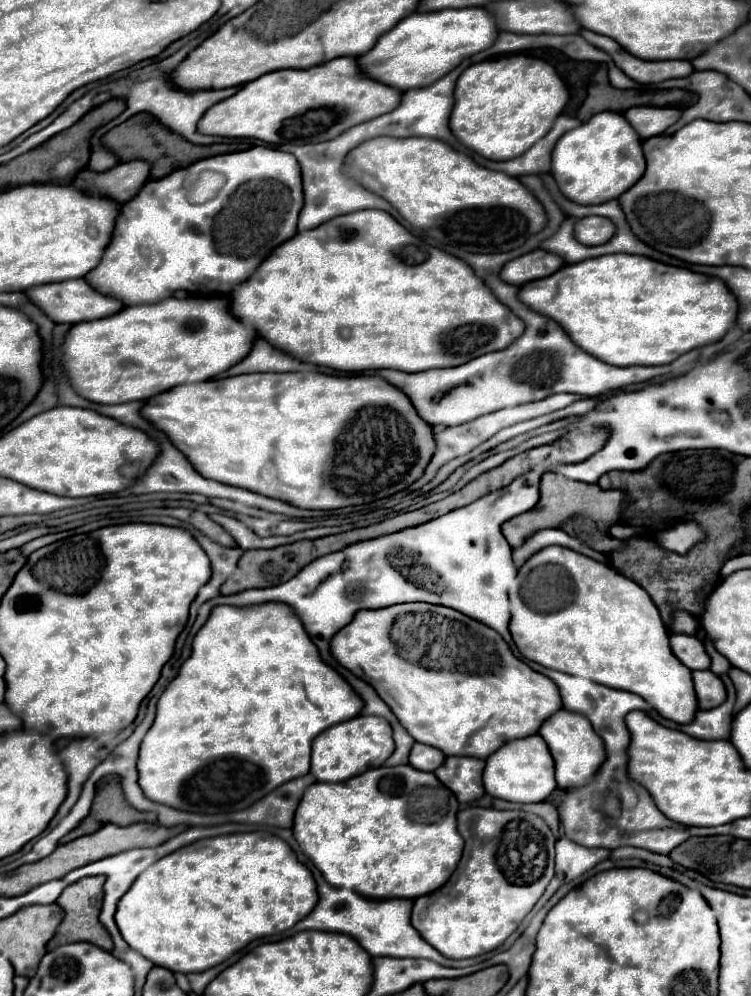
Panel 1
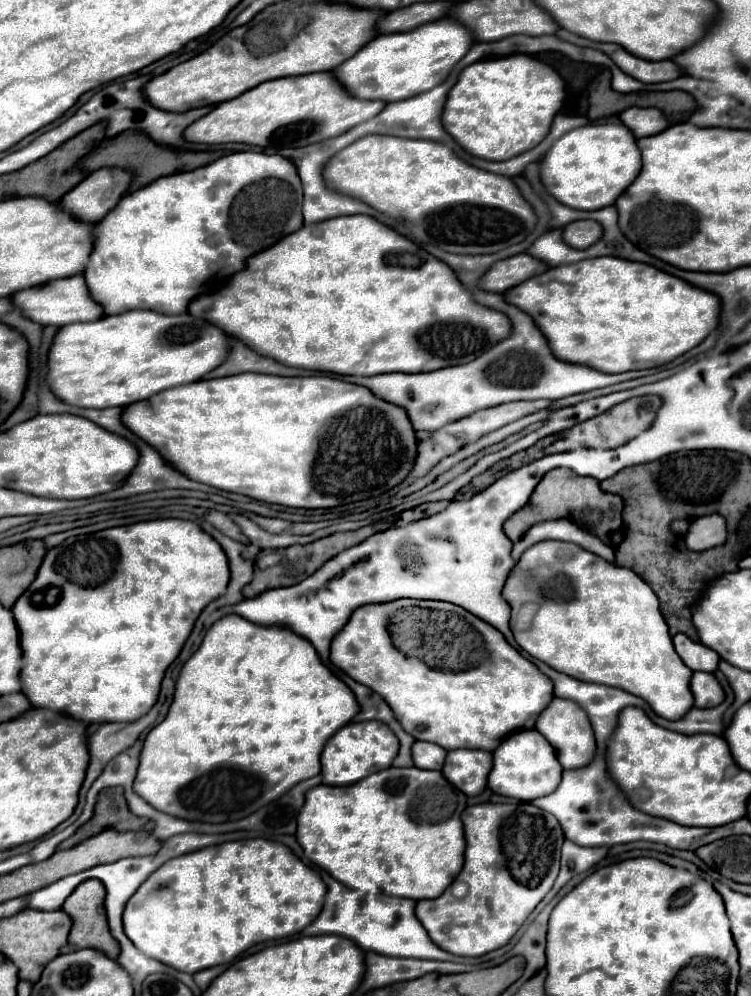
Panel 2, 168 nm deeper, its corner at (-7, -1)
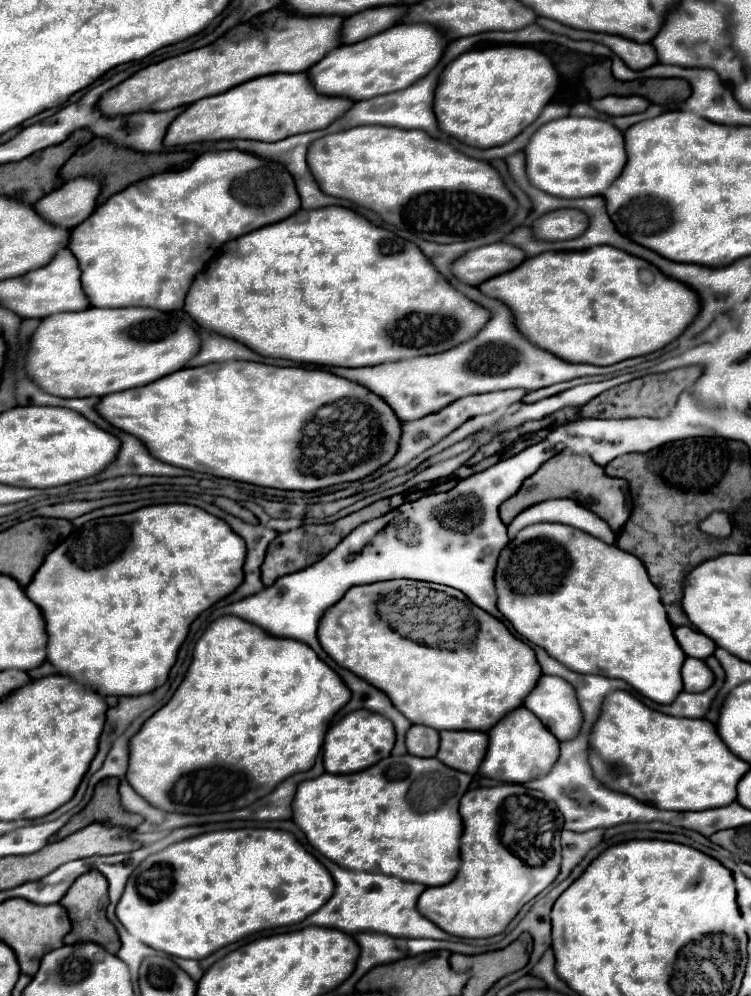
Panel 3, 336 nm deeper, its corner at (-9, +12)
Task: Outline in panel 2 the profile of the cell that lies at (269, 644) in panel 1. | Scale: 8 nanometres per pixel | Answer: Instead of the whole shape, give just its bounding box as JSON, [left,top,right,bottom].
[134,615,358,823]

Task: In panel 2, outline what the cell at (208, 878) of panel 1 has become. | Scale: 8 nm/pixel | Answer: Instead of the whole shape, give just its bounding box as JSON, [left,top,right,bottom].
[124,839,326,973]

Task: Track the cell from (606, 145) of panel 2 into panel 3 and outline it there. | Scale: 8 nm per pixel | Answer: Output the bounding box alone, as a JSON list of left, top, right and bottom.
[524,116,626,198]

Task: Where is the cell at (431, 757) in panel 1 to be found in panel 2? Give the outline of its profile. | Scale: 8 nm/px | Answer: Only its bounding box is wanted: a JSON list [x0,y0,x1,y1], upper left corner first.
[412,741,446,769]

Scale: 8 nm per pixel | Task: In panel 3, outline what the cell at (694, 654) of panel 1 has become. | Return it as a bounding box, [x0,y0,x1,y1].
[674,626,716,660]

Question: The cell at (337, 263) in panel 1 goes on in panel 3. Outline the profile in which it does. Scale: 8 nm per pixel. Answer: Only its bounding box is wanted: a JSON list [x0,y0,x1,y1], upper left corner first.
[184,206,490,366]

